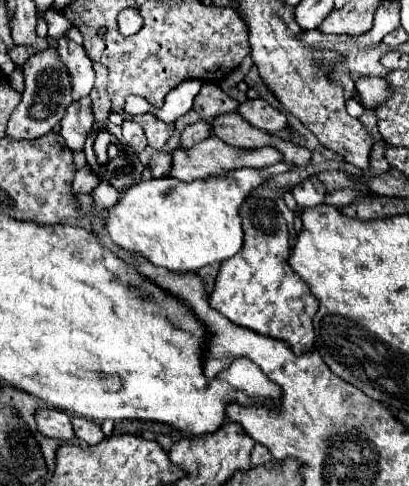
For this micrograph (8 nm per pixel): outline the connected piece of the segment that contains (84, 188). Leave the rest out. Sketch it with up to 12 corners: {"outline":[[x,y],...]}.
{"outline":[[89,166],[77,170],[71,184],[75,196],[91,194],[99,184]]}

